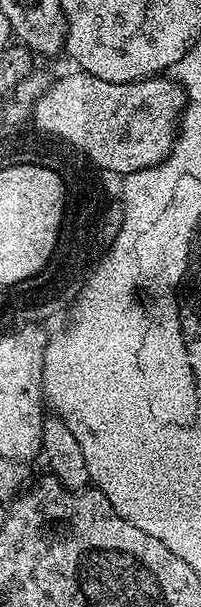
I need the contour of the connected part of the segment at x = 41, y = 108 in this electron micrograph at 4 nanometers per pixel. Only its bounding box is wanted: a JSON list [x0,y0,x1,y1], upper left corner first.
[32,69,185,161]

